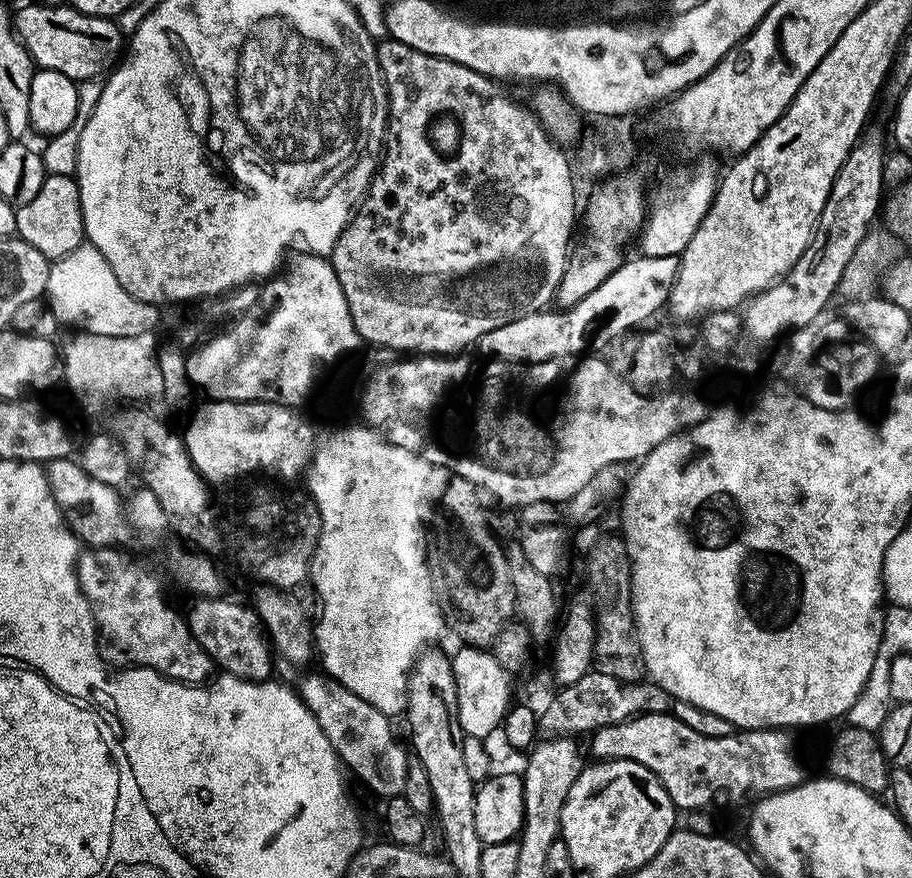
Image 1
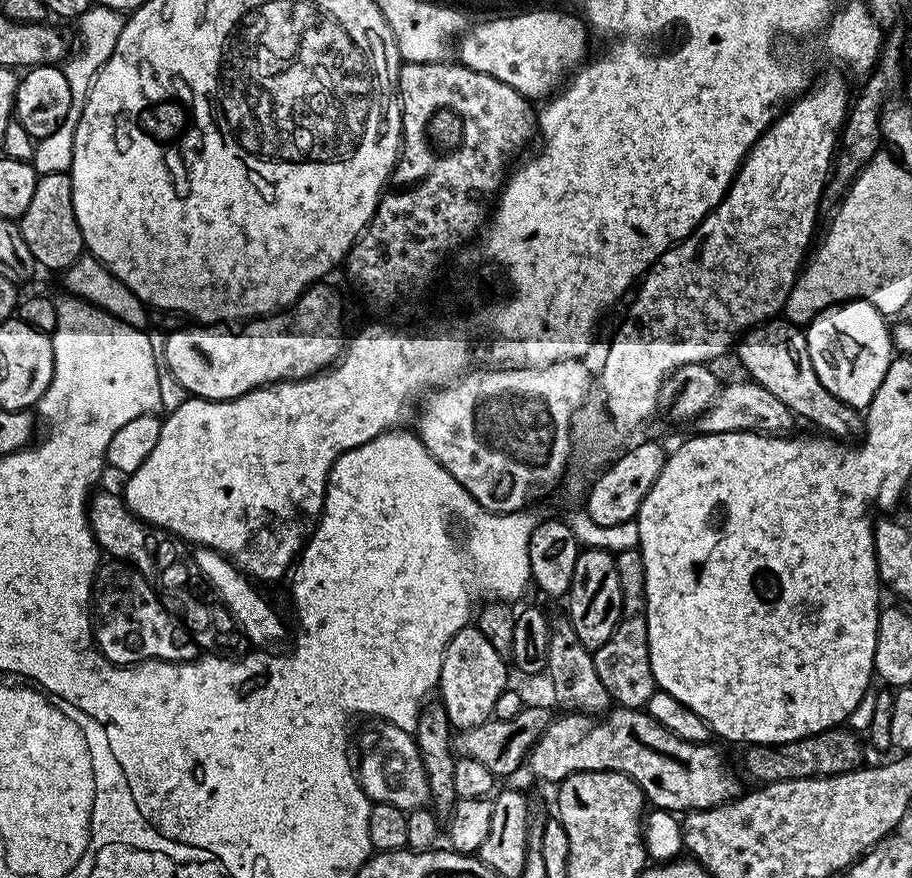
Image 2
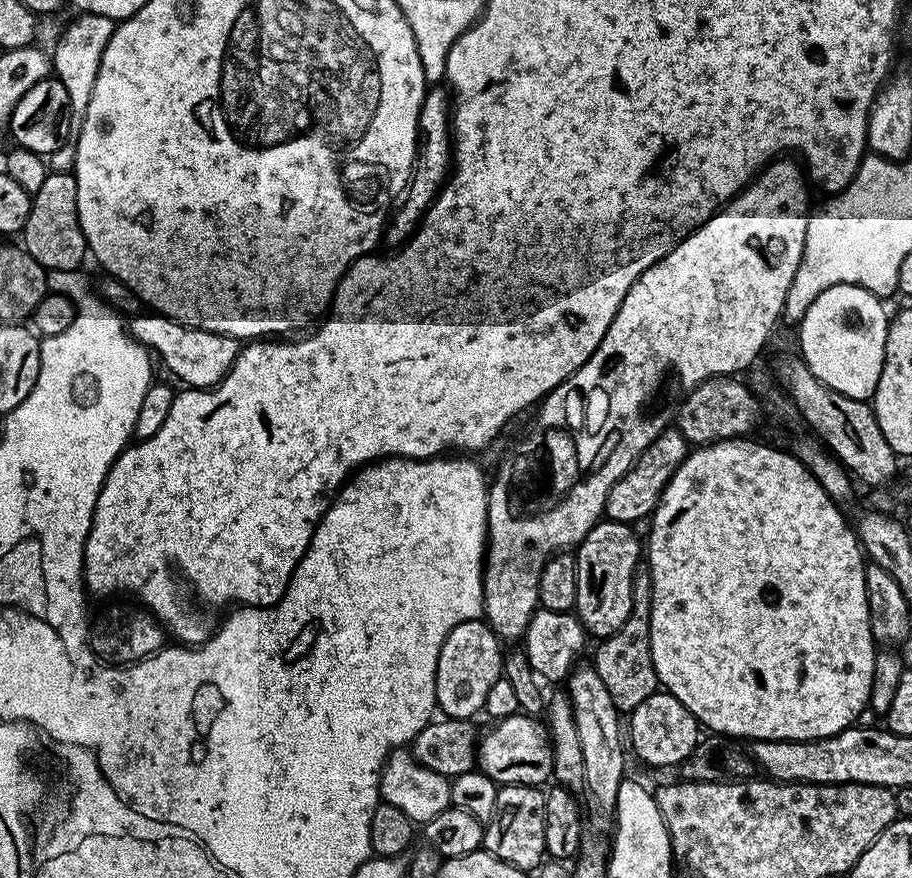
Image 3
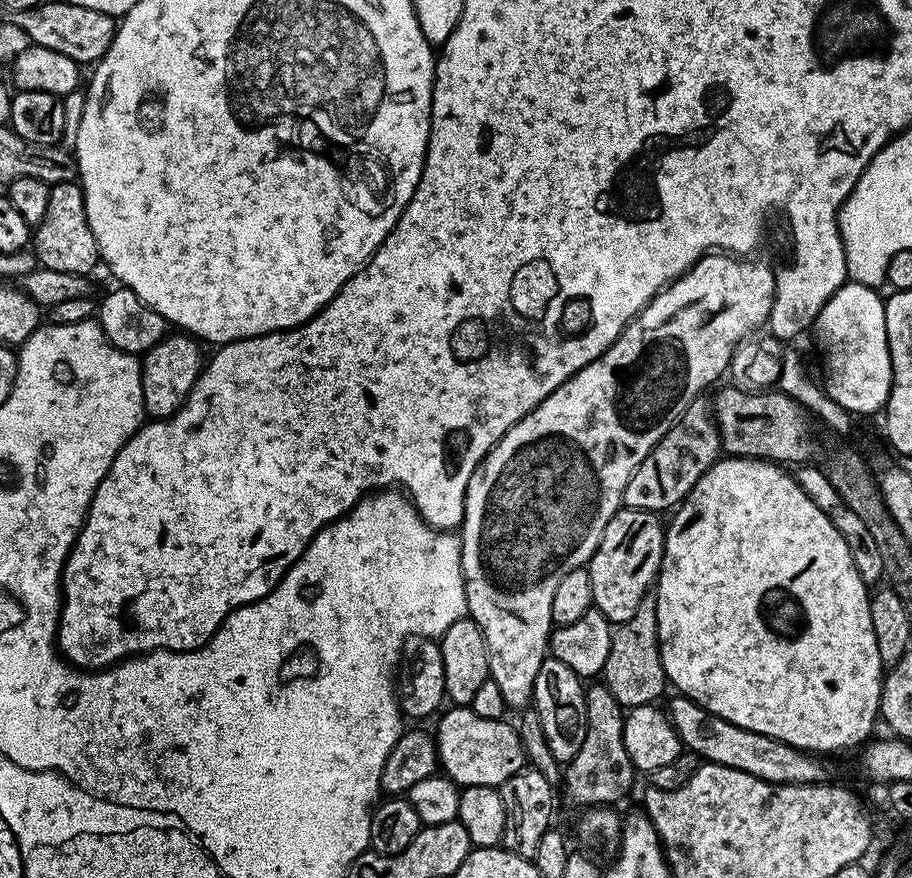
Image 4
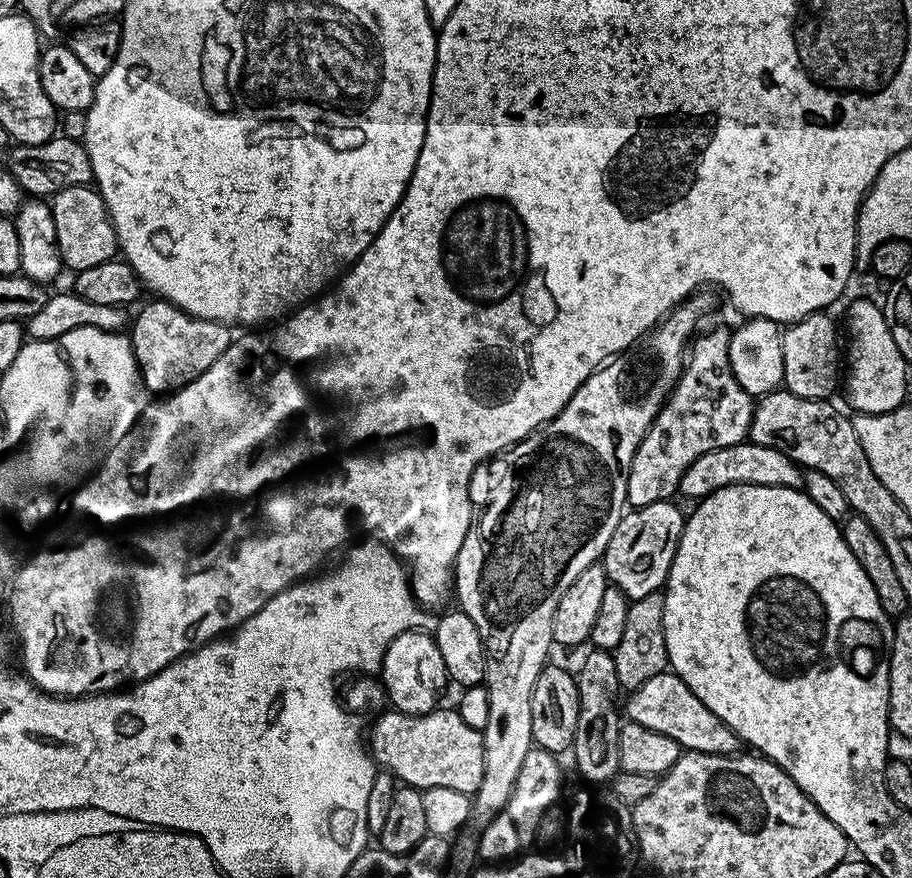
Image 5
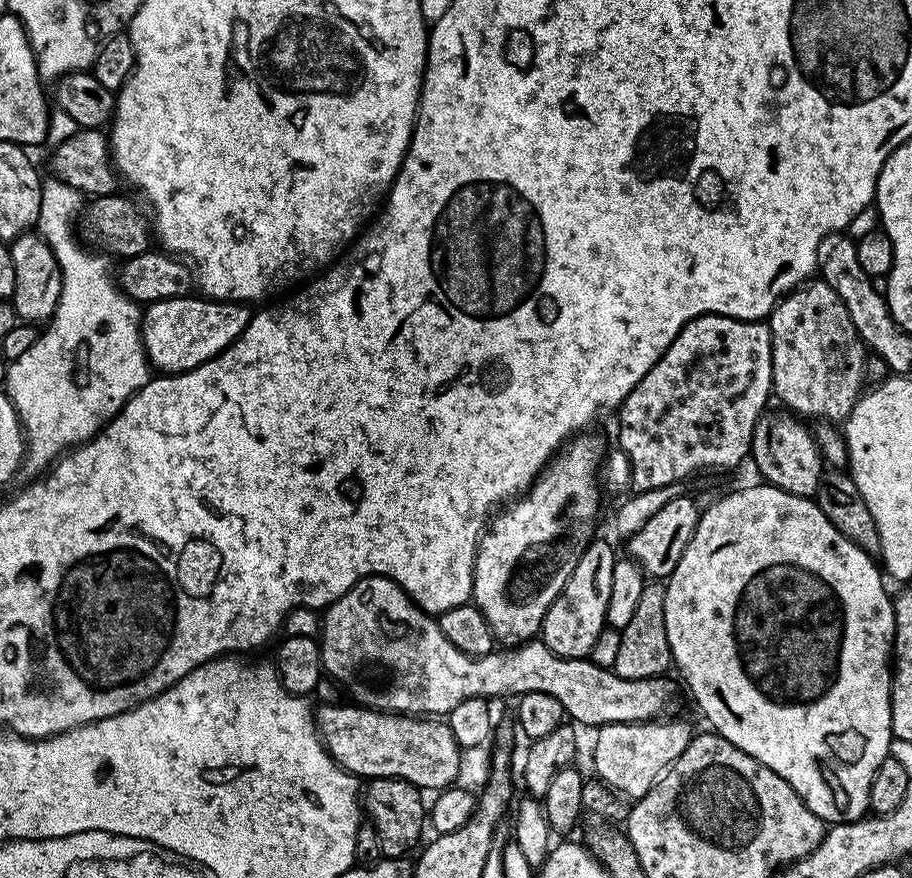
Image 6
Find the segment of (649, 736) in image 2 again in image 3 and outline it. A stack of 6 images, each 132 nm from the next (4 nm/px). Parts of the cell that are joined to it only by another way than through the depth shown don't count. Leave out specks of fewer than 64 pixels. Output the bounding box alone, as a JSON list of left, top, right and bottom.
[478,714,552,786]

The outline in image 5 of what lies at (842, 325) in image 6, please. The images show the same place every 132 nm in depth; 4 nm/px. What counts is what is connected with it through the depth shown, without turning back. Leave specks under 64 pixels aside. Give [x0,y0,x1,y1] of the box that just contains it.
[781,311,842,400]

